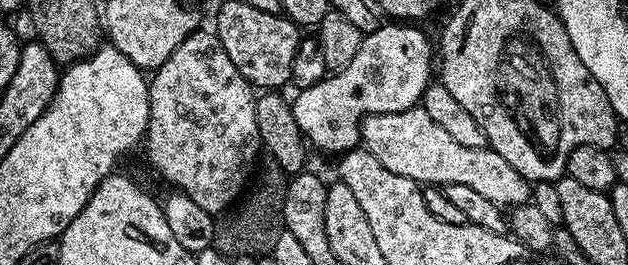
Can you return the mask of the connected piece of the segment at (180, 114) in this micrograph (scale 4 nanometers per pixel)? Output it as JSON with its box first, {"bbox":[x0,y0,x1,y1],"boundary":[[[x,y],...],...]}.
{"bbox":[146,28,262,215],"boundary":[[[201,28],[182,40],[182,44],[174,48],[170,60],[151,75],[148,99],[150,116],[146,147],[153,168],[179,193],[190,196],[198,208],[206,208],[210,215],[219,215],[219,210],[226,209],[236,197],[241,197],[240,189],[247,184],[256,166],[256,157],[262,154],[256,115],[257,95],[252,83],[245,80],[238,68],[234,68],[234,60],[226,56],[226,48],[222,48],[215,33]]]}

